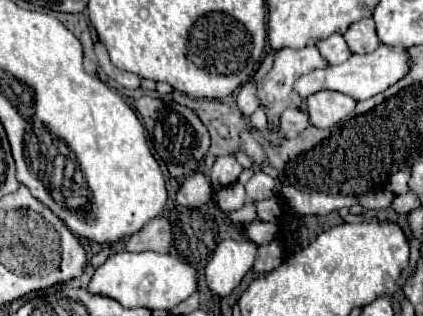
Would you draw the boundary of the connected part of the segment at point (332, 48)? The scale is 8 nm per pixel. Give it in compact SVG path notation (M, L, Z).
M330 35L328 39L320 41L318 45L318 51L322 53L322 57L330 63L330 65L338 65L338 63L344 63L352 53L350 53L350 47L348 43L344 41L342 35Z

